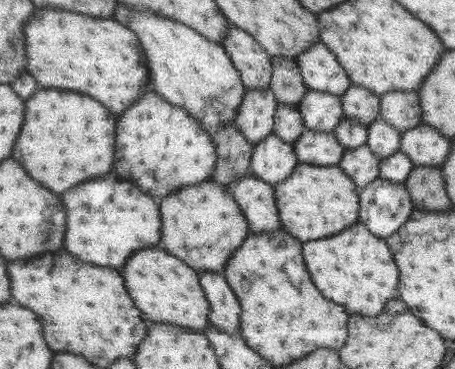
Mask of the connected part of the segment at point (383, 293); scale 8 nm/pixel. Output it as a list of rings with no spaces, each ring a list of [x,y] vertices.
[[[360,220],[336,236],[321,239],[306,243],[306,265],[310,265],[310,273],[314,273],[318,289],[322,289],[330,301],[346,305],[350,315],[376,317],[384,309],[386,301],[394,299],[398,287],[398,267],[386,240],[373,234]]]

